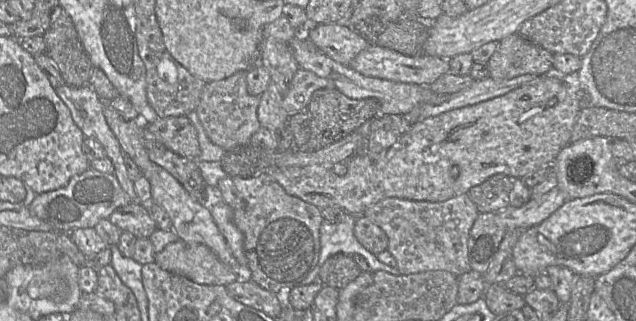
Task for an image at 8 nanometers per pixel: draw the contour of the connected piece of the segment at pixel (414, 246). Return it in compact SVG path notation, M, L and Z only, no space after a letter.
M464 193L441 202L412 201L396 197L385 198L369 206L362 215L386 233L388 237L387 250L395 258L397 268L402 275L444 270L459 277L471 271L468 257L468 238L478 214L476 205L468 193Z

